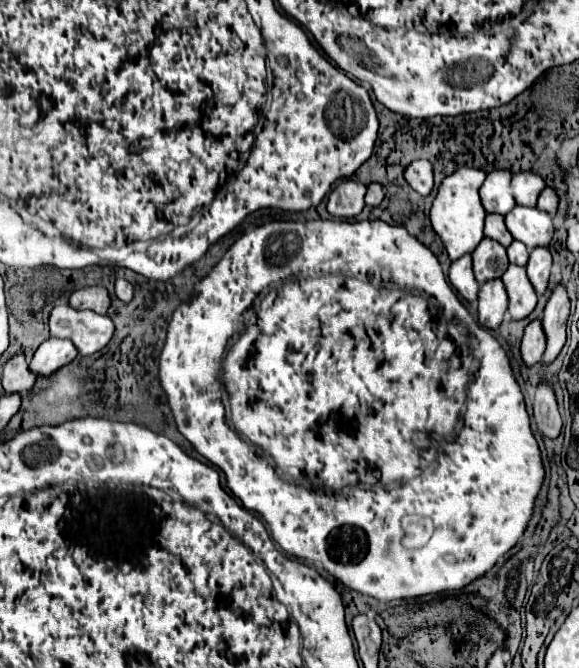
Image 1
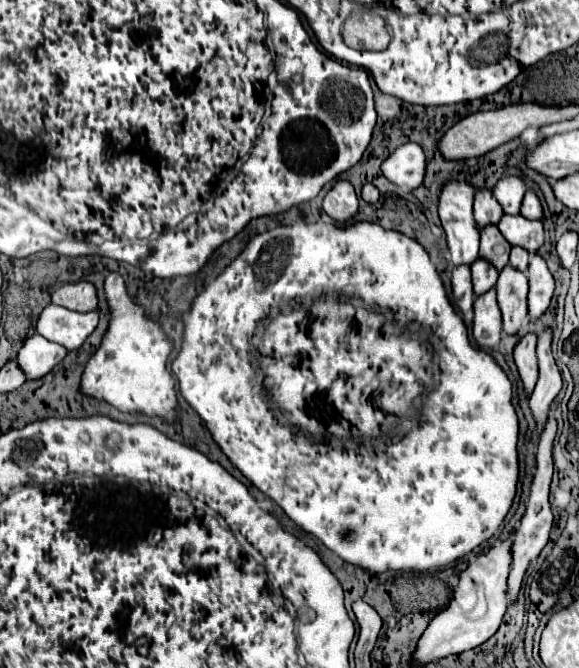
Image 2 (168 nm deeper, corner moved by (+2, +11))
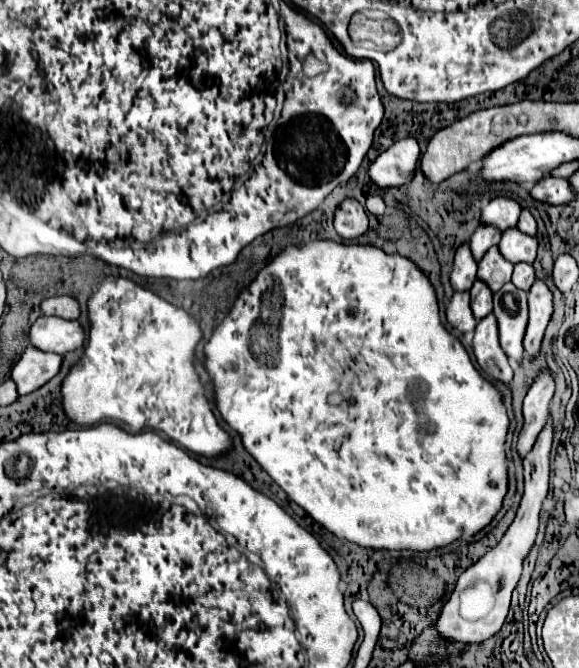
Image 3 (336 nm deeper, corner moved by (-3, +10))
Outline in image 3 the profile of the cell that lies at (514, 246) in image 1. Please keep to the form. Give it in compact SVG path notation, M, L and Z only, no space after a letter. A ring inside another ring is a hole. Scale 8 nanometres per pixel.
M517 263L515 271L513 271L513 279L511 279L519 289L529 289L531 283L535 281L535 269L529 263Z

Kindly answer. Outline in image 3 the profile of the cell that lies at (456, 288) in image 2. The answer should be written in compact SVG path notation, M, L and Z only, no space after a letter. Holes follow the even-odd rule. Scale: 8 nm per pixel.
M469 291L467 293L453 293L453 299L447 307L447 321L459 333L467 333L467 331L475 329L477 319L473 317L473 311L469 309Z

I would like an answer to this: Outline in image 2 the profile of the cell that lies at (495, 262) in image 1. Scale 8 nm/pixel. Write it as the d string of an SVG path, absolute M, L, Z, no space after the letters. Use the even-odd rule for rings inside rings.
M476 260L476 264L472 264L470 270L472 270L474 296L482 296L496 286L498 272L496 268L492 268L492 264L484 264L484 260Z

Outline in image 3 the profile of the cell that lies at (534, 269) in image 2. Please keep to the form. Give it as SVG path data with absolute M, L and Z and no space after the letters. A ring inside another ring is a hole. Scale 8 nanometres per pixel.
M537 279L529 289L529 325L525 333L525 351L535 357L541 347L545 327L553 315L553 291L543 279Z

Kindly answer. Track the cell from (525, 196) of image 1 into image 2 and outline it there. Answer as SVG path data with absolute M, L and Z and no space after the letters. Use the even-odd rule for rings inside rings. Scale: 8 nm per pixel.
M518 176L502 178L492 188L492 196L498 200L498 204L502 206L504 214L512 214L512 216L520 212L520 204L522 204L524 192L526 192L526 186L524 186L522 178L518 178Z

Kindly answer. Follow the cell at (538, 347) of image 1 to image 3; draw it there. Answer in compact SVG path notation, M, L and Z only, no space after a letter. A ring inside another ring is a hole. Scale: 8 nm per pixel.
M541 369L523 399L525 423L517 441L517 449L521 457L525 457L525 453L533 447L539 431L549 419L549 403L553 399L553 393L555 393L553 375L549 369Z

